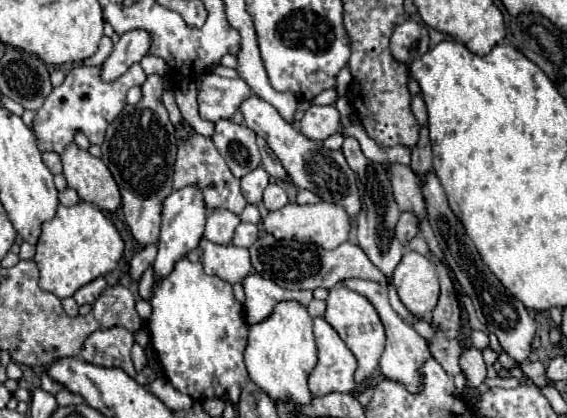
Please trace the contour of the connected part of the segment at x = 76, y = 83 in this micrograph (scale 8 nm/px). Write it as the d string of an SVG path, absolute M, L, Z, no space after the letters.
M133 63L115 81L103 81L101 67L89 67L89 65L73 67L67 73L65 81L59 87L55 87L51 91L51 95L45 99L43 107L35 111L31 131L37 137L39 149L63 153L65 147L73 141L75 133L83 133L93 145L101 145L105 139L105 129L119 115L119 111L125 107L127 91L133 85L143 85L143 81L145 81L145 71L141 69L139 63Z

